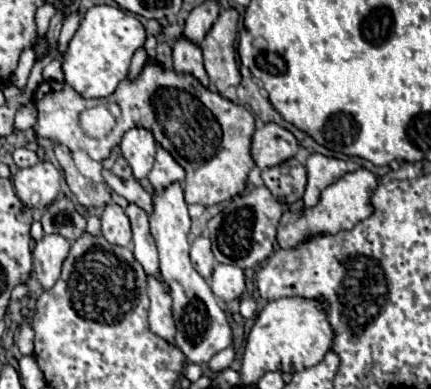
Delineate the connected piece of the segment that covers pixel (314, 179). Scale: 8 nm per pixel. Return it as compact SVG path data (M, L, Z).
M311 154L305 168L309 180L307 180L303 202L307 208L313 208L321 198L321 192L329 184L337 182L347 172L355 172L359 166L353 160L339 160L339 158L327 158L323 154Z

